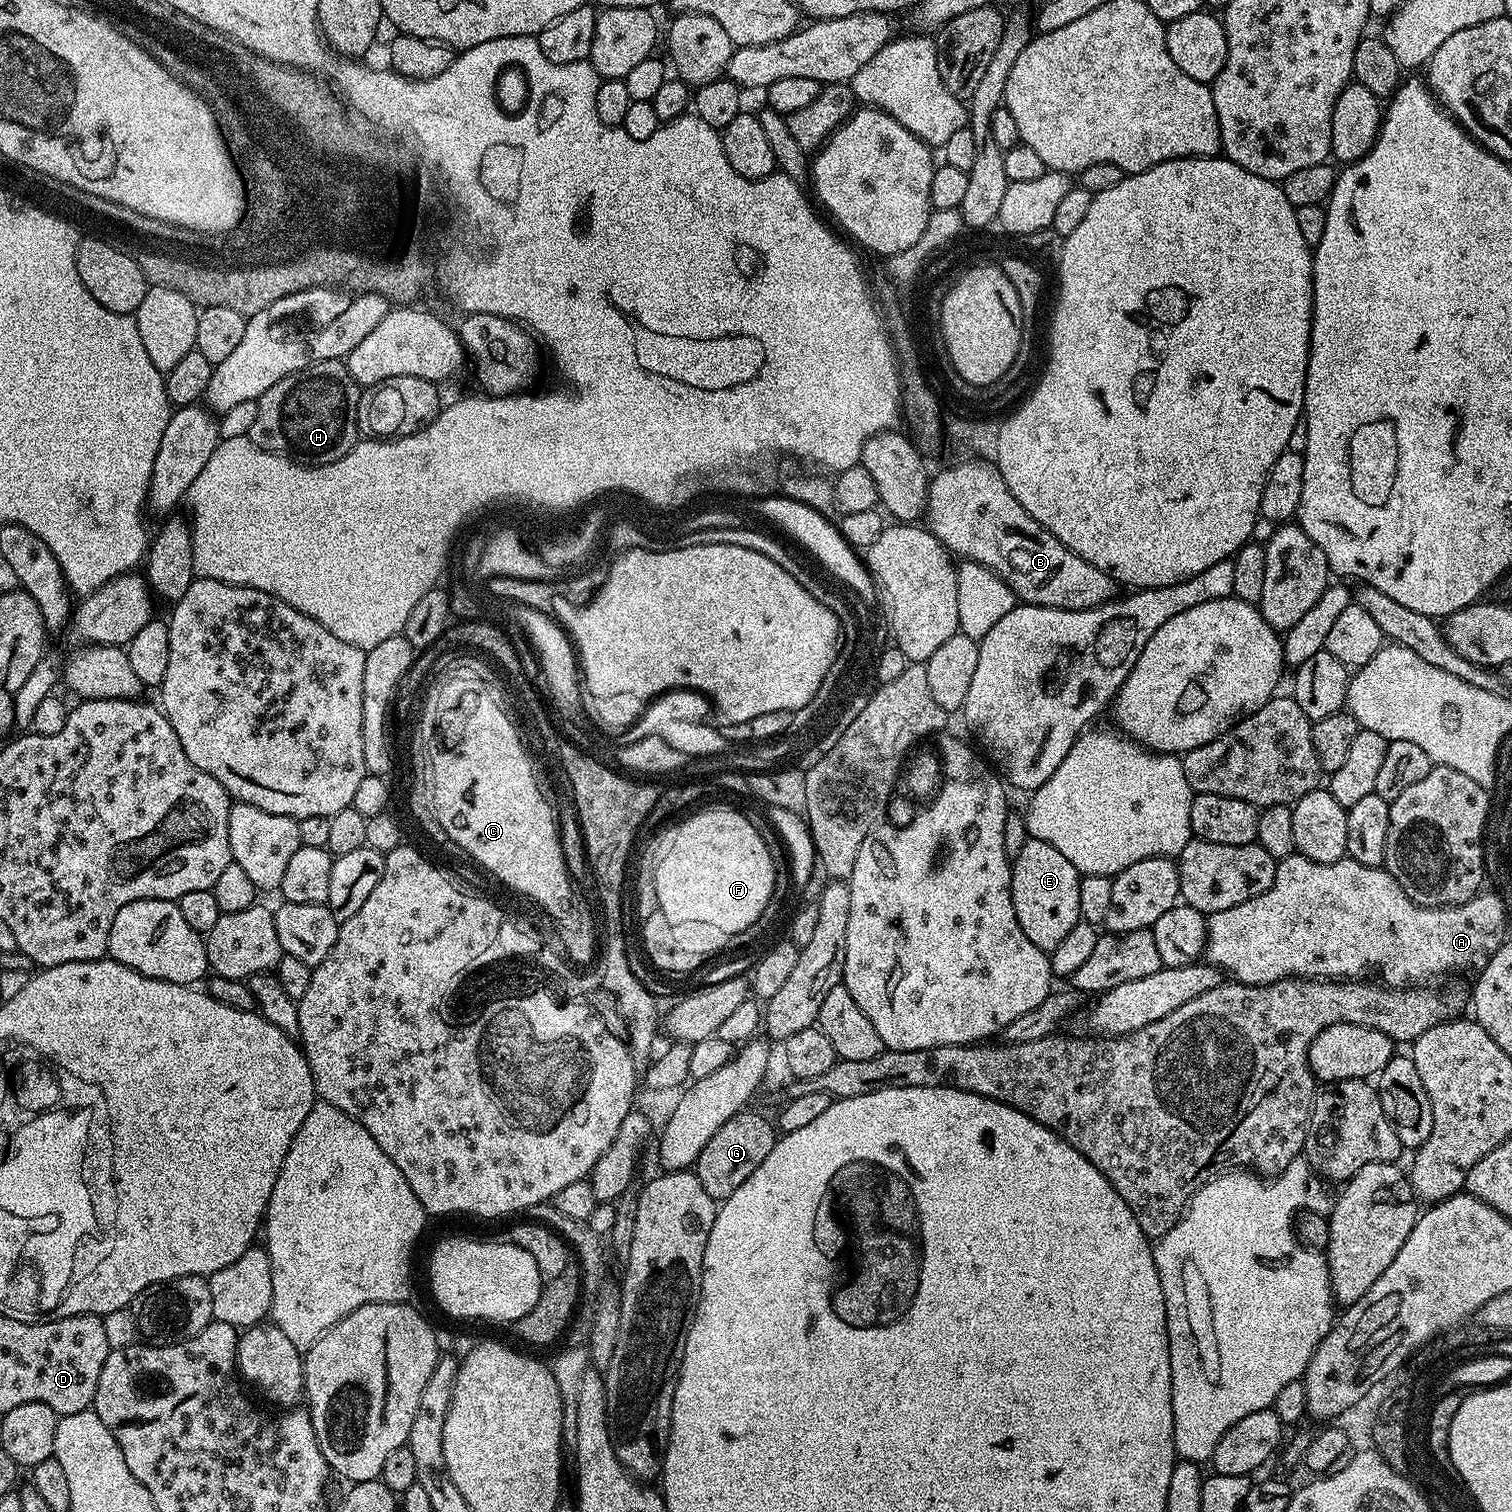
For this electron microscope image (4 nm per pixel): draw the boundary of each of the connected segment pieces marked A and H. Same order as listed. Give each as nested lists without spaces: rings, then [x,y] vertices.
[[[1293,854],[1279,861],[1274,874],[1274,882],[1270,890],[1258,894],[1258,898],[1250,898],[1250,902],[1242,902],[1239,906],[1230,906],[1230,910],[1218,910],[1207,917],[1208,941],[1204,944],[1204,956],[1207,963],[1214,967],[1223,969],[1225,973],[1237,984],[1273,984],[1279,980],[1289,978],[1303,978],[1305,980],[1359,980],[1367,977],[1367,972],[1377,972],[1381,976],[1387,987],[1397,990],[1404,990],[1409,986],[1424,986],[1429,982],[1436,982],[1439,976],[1444,976],[1447,972],[1468,972],[1479,970],[1486,966],[1486,962],[1497,950],[1504,945],[1508,928],[1508,912],[1504,909],[1504,904],[1499,900],[1495,891],[1481,891],[1472,900],[1467,900],[1465,904],[1455,904],[1449,908],[1427,908],[1414,901],[1398,886],[1398,882],[1390,875],[1383,866],[1362,866],[1362,862],[1351,858],[1345,858],[1338,862],[1323,864],[1314,862],[1310,858],[1299,854]]]
[[[323,360],[312,364],[301,372],[274,382],[274,386],[270,386],[270,390],[260,396],[256,401],[258,415],[254,426],[250,426],[247,437],[254,442],[254,446],[262,450],[286,456],[302,464],[311,466],[334,462],[345,456],[358,443],[356,411],[361,391],[361,385],[352,377],[344,360]]]

